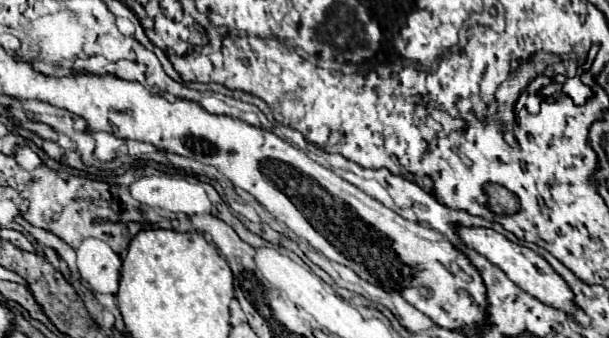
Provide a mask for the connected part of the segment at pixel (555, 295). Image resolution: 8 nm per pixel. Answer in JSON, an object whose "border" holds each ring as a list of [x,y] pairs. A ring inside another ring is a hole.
{"border":[[[462,227],[460,229],[460,237],[462,241],[470,247],[476,249],[480,255],[484,255],[488,261],[492,261],[494,265],[498,265],[518,287],[522,287],[526,293],[530,293],[532,297],[536,297],[540,303],[554,307],[562,313],[566,313],[572,319],[578,319],[578,305],[574,301],[574,293],[568,287],[568,283],[550,267],[550,263],[540,257],[538,253],[534,253],[532,249],[524,247],[524,245],[516,245],[512,241],[508,241],[504,235],[492,231],[492,229],[482,229],[482,227]]]}

